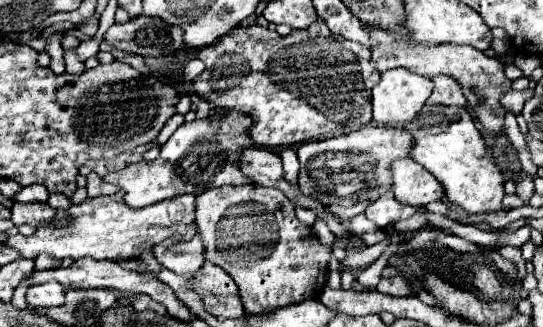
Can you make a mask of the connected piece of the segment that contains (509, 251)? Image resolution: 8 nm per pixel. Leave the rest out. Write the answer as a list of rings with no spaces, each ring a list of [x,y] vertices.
[[[502,246],[498,251],[504,258],[512,260],[517,266],[517,276],[523,280],[525,278],[525,260],[521,258],[521,250],[512,246]]]

